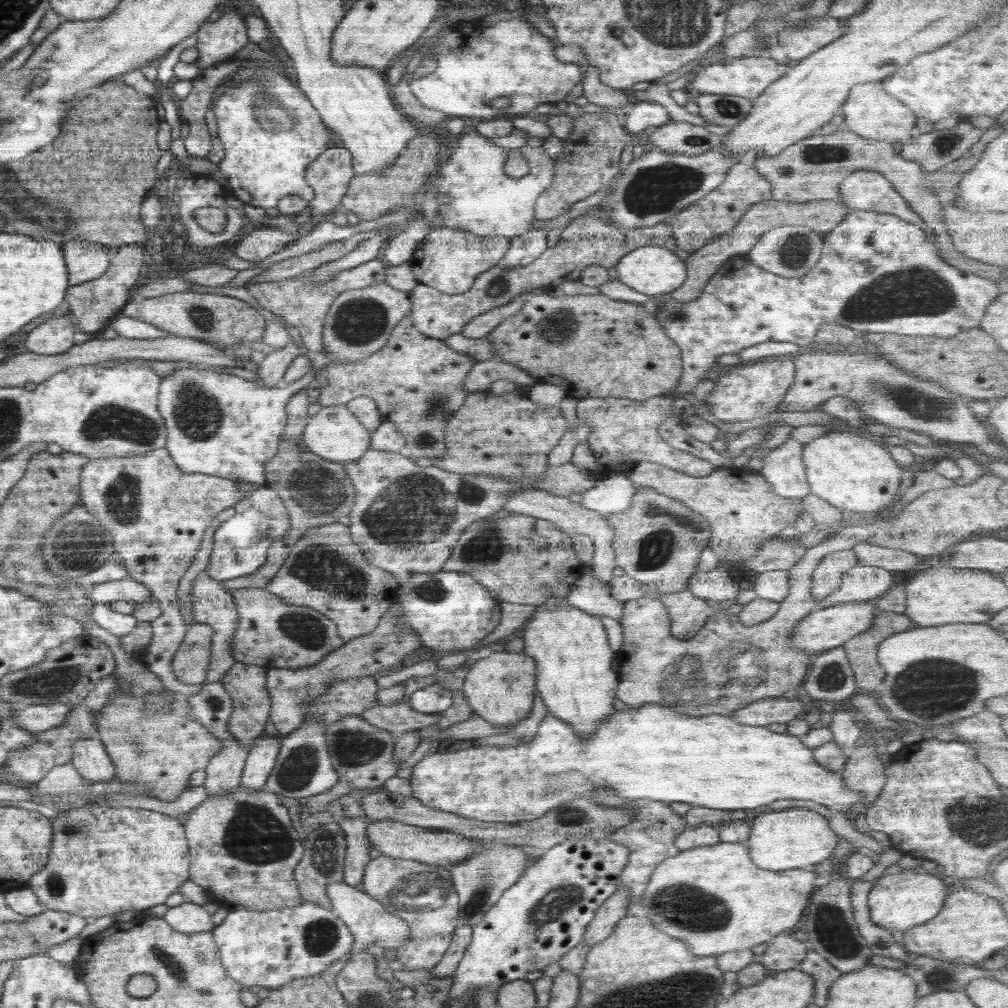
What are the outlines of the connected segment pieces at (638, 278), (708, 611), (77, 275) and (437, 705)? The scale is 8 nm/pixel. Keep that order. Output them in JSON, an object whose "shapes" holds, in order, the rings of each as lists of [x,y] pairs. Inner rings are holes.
{"shapes":[[[[648,245],[631,250],[618,262],[616,274],[620,282],[648,296],[670,294],[687,280],[685,262],[676,253],[662,246]]],[[[687,588],[672,594],[656,594],[669,612],[671,618],[671,633],[680,640],[691,639],[703,627],[705,622],[718,610],[710,607],[707,600],[694,596]]],[[[91,241],[68,242],[62,246],[72,286],[94,281],[106,273],[110,258],[104,245]]],[[[436,683],[413,692],[409,706],[418,713],[441,714],[453,704],[452,696],[445,684]]]]}

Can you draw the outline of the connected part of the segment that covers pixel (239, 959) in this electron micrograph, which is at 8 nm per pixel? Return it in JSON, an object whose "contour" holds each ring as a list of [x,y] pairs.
{"contour":[[[301,901],[298,906],[285,909],[250,910],[232,909],[220,925],[211,931],[219,950],[220,962],[231,976],[243,987],[260,986],[264,988],[284,987],[293,979],[316,976],[332,963],[346,957],[355,944],[355,938],[343,920],[333,910],[315,902]]]}

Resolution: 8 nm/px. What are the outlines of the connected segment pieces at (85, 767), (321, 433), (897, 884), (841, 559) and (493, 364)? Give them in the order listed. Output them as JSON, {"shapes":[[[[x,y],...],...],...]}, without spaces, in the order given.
{"shapes":[[[[95,736],[82,739],[73,746],[74,768],[78,774],[89,782],[111,780],[115,776],[115,766],[108,757],[104,744]]],[[[346,405],[322,407],[311,416],[310,422],[304,427],[303,441],[310,452],[336,463],[358,460],[369,448],[371,433],[349,411]]],[[[898,869],[879,878],[868,895],[868,908],[871,921],[896,934],[928,922],[934,918],[942,905],[946,895],[950,892],[942,881],[939,872],[921,874],[909,870]]],[[[853,549],[836,551],[822,557],[811,574],[811,595],[816,604],[830,596],[841,585],[845,572],[859,564]]],[[[488,359],[487,361],[476,362],[466,375],[462,386],[469,393],[483,393],[488,385],[500,379],[510,379],[512,382],[529,387],[537,383],[533,375],[515,367],[512,363]]]]}

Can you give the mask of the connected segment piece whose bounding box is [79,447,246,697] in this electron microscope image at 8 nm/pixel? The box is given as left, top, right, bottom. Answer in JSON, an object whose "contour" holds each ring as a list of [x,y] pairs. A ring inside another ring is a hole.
{"contour":[[[166,447],[153,450],[146,454],[131,454],[130,456],[114,456],[112,458],[89,459],[82,467],[80,503],[100,521],[101,526],[114,538],[116,553],[114,558],[121,562],[129,571],[129,578],[141,582],[156,597],[162,605],[162,614],[151,622],[153,638],[148,654],[142,656],[146,667],[161,679],[164,688],[174,691],[178,696],[196,695],[203,687],[185,685],[176,679],[171,662],[183,641],[187,624],[180,611],[180,598],[177,588],[180,579],[192,566],[197,552],[201,549],[202,539],[212,521],[224,510],[233,508],[246,494],[238,490],[235,481],[196,472],[182,472],[170,458]]]}

